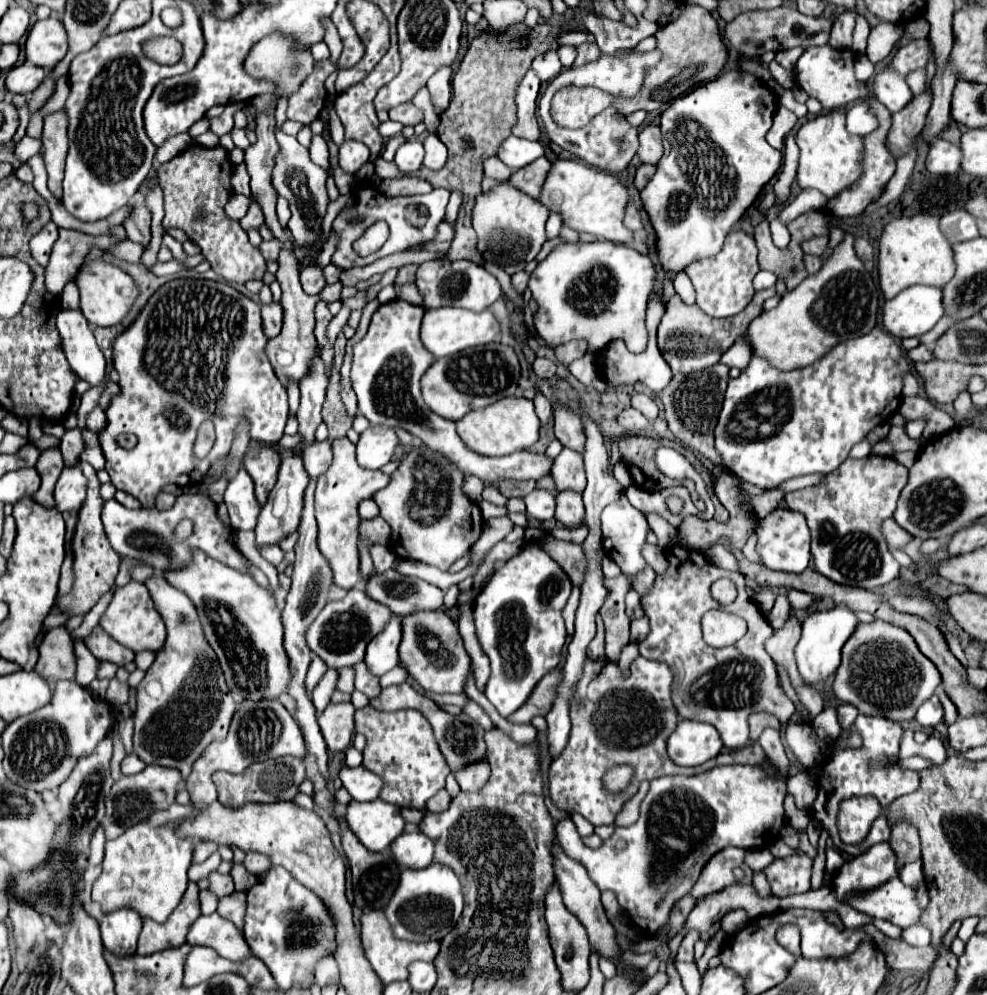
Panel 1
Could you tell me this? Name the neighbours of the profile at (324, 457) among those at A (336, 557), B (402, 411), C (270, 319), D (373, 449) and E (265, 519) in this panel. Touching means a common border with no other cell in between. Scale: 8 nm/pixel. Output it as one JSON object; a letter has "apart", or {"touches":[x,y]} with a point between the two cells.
{"A":{"touches":[331,461]},"B":"apart","C":"apart","D":"apart","E":{"touches":[304,466]}}

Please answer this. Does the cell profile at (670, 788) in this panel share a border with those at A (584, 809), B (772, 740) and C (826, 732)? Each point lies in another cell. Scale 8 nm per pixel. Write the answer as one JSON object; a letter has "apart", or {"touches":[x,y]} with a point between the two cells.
{"A":{"touches":[667,775]},"B":{"touches":[777,765]},"C":"apart"}

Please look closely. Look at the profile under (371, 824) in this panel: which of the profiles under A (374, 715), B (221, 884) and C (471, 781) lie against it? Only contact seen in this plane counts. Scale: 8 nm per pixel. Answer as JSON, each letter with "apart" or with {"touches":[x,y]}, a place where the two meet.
{"A":{"touches":[390,802]},"B":"apart","C":"apart"}

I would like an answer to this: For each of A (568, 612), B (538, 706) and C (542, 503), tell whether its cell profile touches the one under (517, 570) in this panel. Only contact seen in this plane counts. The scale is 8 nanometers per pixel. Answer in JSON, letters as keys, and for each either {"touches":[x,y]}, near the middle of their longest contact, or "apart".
{"A":{"touches":[562,611]},"B":{"touches":[532,691]},"C":"apart"}

